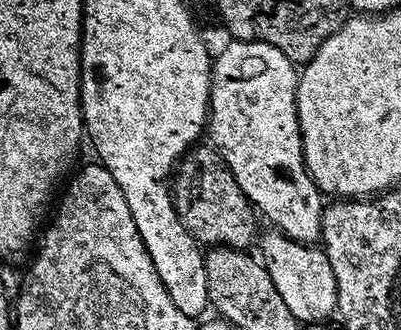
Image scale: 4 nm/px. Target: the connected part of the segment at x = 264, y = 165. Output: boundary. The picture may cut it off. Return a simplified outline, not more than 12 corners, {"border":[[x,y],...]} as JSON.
{"border":[[227,42],[208,139],[271,228],[322,234],[295,63]]}

